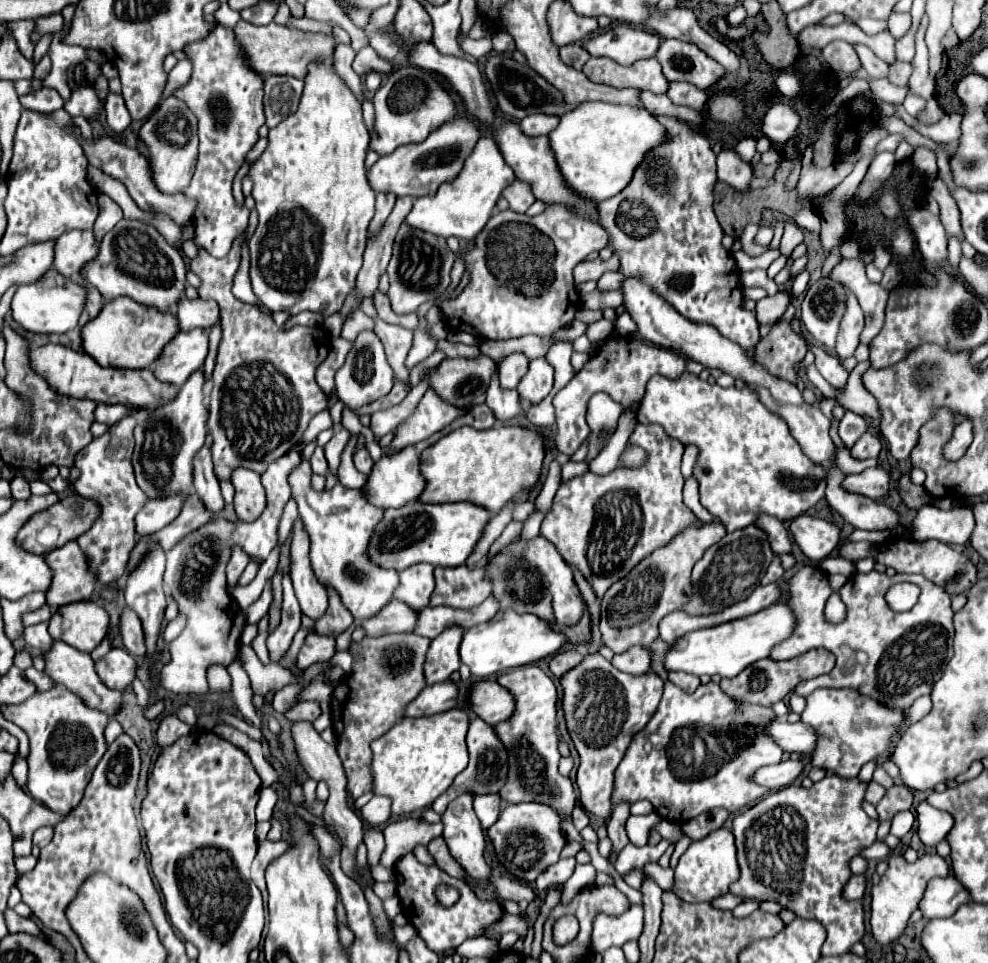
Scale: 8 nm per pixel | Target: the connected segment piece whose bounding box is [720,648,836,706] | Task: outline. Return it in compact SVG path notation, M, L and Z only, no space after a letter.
M822 648L816 650L808 650L806 654L792 658L792 660L758 660L758 664L750 664L750 668L742 670L738 676L734 676L734 680L726 680L722 678L720 688L724 690L724 694L728 694L730 698L738 700L738 702L750 702L750 704L760 704L760 706L772 706L780 700L784 700L790 692L794 692L794 688L810 678L828 674L834 668L834 654Z

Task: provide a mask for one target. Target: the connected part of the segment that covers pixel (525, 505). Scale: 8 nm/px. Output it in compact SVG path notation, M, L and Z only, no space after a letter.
M520 502L514 506L514 512L512 512L512 520L518 520L518 522L524 522L530 512L534 510L534 502Z

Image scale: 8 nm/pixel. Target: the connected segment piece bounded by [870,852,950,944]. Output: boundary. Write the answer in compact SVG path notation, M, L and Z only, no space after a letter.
M892 852L888 856L888 870L882 876L882 880L872 886L872 902L870 902L870 926L872 926L872 936L876 938L878 944L892 944L898 940L898 936L904 932L910 914L916 910L924 888L928 880L938 878L938 876L948 876L948 864L944 858L940 858L936 852L930 852L919 857L914 864L906 864L900 868L900 852Z

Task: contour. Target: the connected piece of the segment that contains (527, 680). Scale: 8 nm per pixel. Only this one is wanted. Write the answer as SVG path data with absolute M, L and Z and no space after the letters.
M514 668L498 676L498 684L504 686L516 700L516 712L506 722L494 726L498 738L508 750L510 776L508 784L500 790L502 800L520 802L540 802L554 810L564 810L572 814L574 790L570 778L558 774L558 722L556 722L556 686L540 668Z

